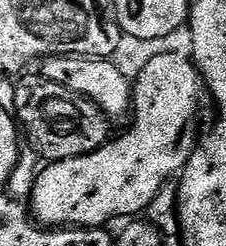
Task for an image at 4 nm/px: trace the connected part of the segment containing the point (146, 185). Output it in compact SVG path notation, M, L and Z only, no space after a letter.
M157 53L154 55L153 58L150 59L149 62L146 63L145 66L141 69L141 74L138 75L138 77L135 77L135 80L133 81L133 108L131 110L131 122L133 121L133 129L129 129L126 131L125 134L122 135L122 137L114 136L112 139L105 142L104 145L99 146L95 151L91 151L87 155L83 155L82 157L72 157L71 159L63 159L62 161L55 161L49 164L46 164L44 168L40 170L37 174L37 182L34 184L33 193L31 196L31 216L34 221L37 222L38 226L41 227L76 227L78 229L100 229L102 227L108 226L108 221L113 221L116 219L116 217L125 217L124 219L133 219L136 218L138 215L144 214L141 213L144 211L145 208L148 207L149 204L152 203L153 200L156 199L157 196L161 193L161 188L164 187L165 184L168 183L169 180L176 178L178 174L180 174L181 170L184 169L185 165L188 163L188 161L191 159L191 155L194 153L194 151L197 150L197 146L199 144L199 136L197 137L197 128L201 125L201 108L204 107L206 101L207 105L207 93L206 93L206 87L205 82L201 79L201 73L199 70L197 70L197 66L193 64L192 60L188 56L185 57L181 53Z

